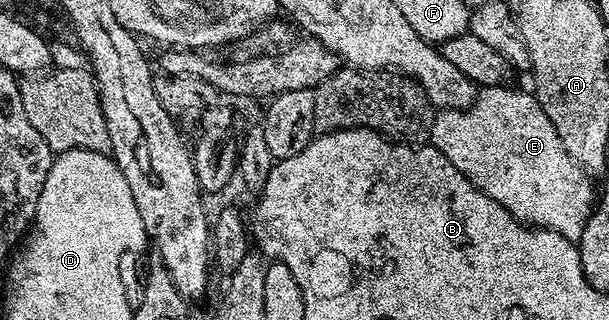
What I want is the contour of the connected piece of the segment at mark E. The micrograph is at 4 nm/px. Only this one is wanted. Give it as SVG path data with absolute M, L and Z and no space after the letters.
M484 87L478 93L472 107L464 111L443 109L436 114L434 147L505 210L578 244L593 210L592 180L561 145L553 121L534 94L503 92L499 87Z

